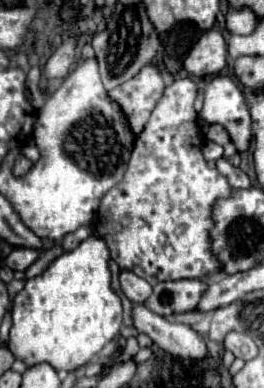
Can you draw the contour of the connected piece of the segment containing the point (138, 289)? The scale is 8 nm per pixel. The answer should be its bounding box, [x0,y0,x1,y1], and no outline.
[119,271,153,305]

